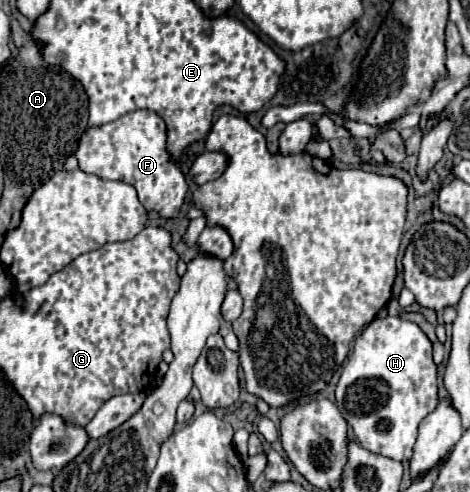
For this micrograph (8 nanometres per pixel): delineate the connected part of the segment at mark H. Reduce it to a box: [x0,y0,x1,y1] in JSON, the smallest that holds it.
[337,318,437,460]

